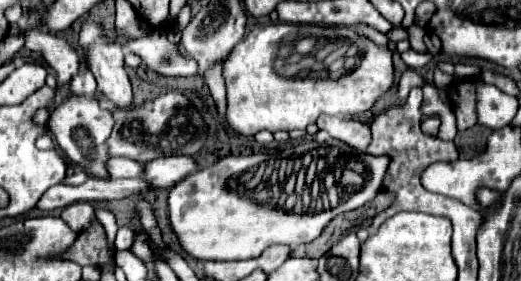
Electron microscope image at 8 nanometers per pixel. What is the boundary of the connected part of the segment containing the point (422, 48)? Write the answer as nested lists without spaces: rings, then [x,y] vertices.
[[[414,24],[411,27],[409,27],[407,31],[409,34],[408,39],[409,39],[411,48],[413,48],[414,50],[420,51],[422,53],[428,52],[428,48],[423,42],[425,29],[421,29]]]

